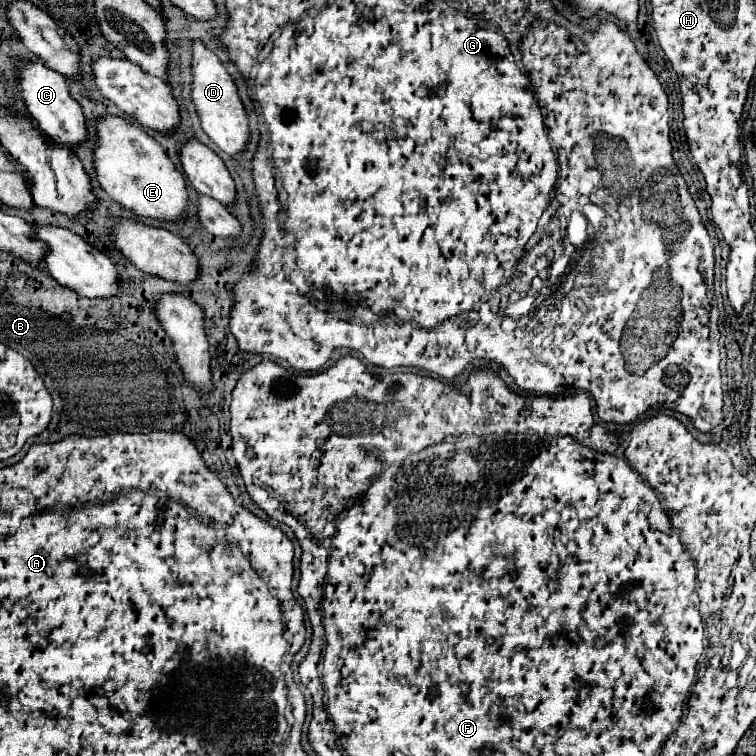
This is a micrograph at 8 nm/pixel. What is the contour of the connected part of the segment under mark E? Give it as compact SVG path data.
M99 116L95 120L95 144L91 152L97 180L115 202L145 218L163 222L177 222L185 218L187 188L183 176L177 172L155 138L151 138L137 124L123 116Z

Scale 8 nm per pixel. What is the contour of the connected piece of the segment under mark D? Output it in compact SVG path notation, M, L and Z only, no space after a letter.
M191 40L191 74L193 74L193 84L191 84L191 102L195 104L197 116L201 120L201 128L205 134L227 154L237 154L245 148L249 130L247 130L247 116L243 110L243 104L237 96L237 86L233 78L227 74L225 66L219 62L219 58L205 48L201 40Z

